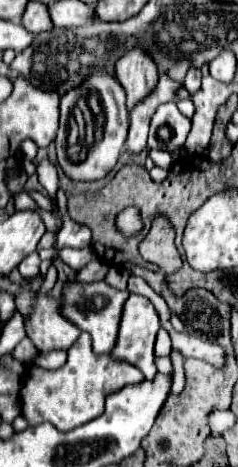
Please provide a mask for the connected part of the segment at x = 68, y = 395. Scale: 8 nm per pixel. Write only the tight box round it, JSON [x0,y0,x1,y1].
[22,333,146,431]

